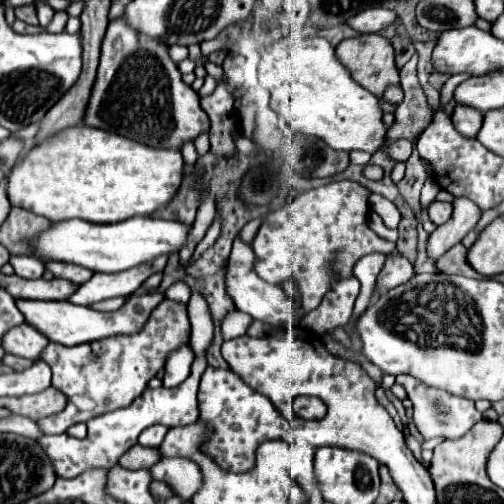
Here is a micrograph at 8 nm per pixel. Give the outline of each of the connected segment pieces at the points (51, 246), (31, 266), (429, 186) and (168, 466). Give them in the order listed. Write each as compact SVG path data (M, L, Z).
M135 216L125 222L95 224L85 220L55 222L49 230L41 232L41 238L33 242L37 256L47 262L71 262L85 266L93 272L123 272L133 266L153 262L159 256L171 256L189 242L191 226L175 220L161 220L151 216Z
M11 256L9 264L21 278L41 278L45 272L45 264L33 256Z
M427 178L425 186L423 186L423 192L421 192L421 206L423 206L423 212L425 212L425 208L435 200L437 192L439 192L439 186L433 186L433 178Z
M163 458L151 468L151 474L155 480L165 480L171 484L177 496L185 500L191 500L203 484L201 468L189 458Z

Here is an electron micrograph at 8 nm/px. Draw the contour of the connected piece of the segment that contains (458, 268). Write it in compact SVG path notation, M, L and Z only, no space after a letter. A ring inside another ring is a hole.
M455 244L453 250L449 250L441 260L437 260L437 268L443 274L461 274L461 276L471 276L471 278L483 278L467 262L467 248L463 244Z

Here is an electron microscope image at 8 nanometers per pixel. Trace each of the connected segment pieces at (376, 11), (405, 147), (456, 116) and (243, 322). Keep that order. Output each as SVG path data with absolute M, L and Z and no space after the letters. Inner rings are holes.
M367 8L367 10L359 12L357 16L349 18L349 26L363 34L365 32L381 32L389 24L395 24L395 22L399 22L397 12L385 10L385 8Z
M409 140L393 142L393 144L389 144L389 148L387 148L387 152L391 154L391 158L395 158L395 160L399 160L399 162L405 162L405 160L411 156L411 150L413 150L413 146L411 146Z
M455 106L455 112L451 116L455 130L459 130L465 138L475 138L483 126L483 112L469 108L469 106Z
M239 310L235 312L229 312L227 318L223 318L221 322L221 330L223 330L223 338L225 340L231 340L235 336L241 336L241 334L247 334L249 326L251 326L251 318Z

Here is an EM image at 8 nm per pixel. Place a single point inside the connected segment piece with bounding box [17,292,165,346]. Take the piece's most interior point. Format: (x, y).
(69, 325)

